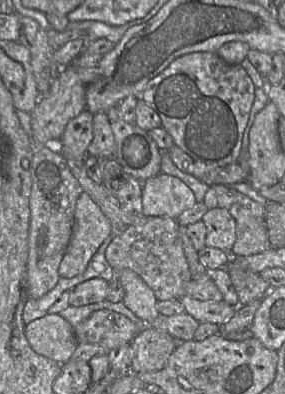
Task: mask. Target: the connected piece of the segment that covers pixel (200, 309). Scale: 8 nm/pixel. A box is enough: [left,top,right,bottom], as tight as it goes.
[180,295,236,325]

